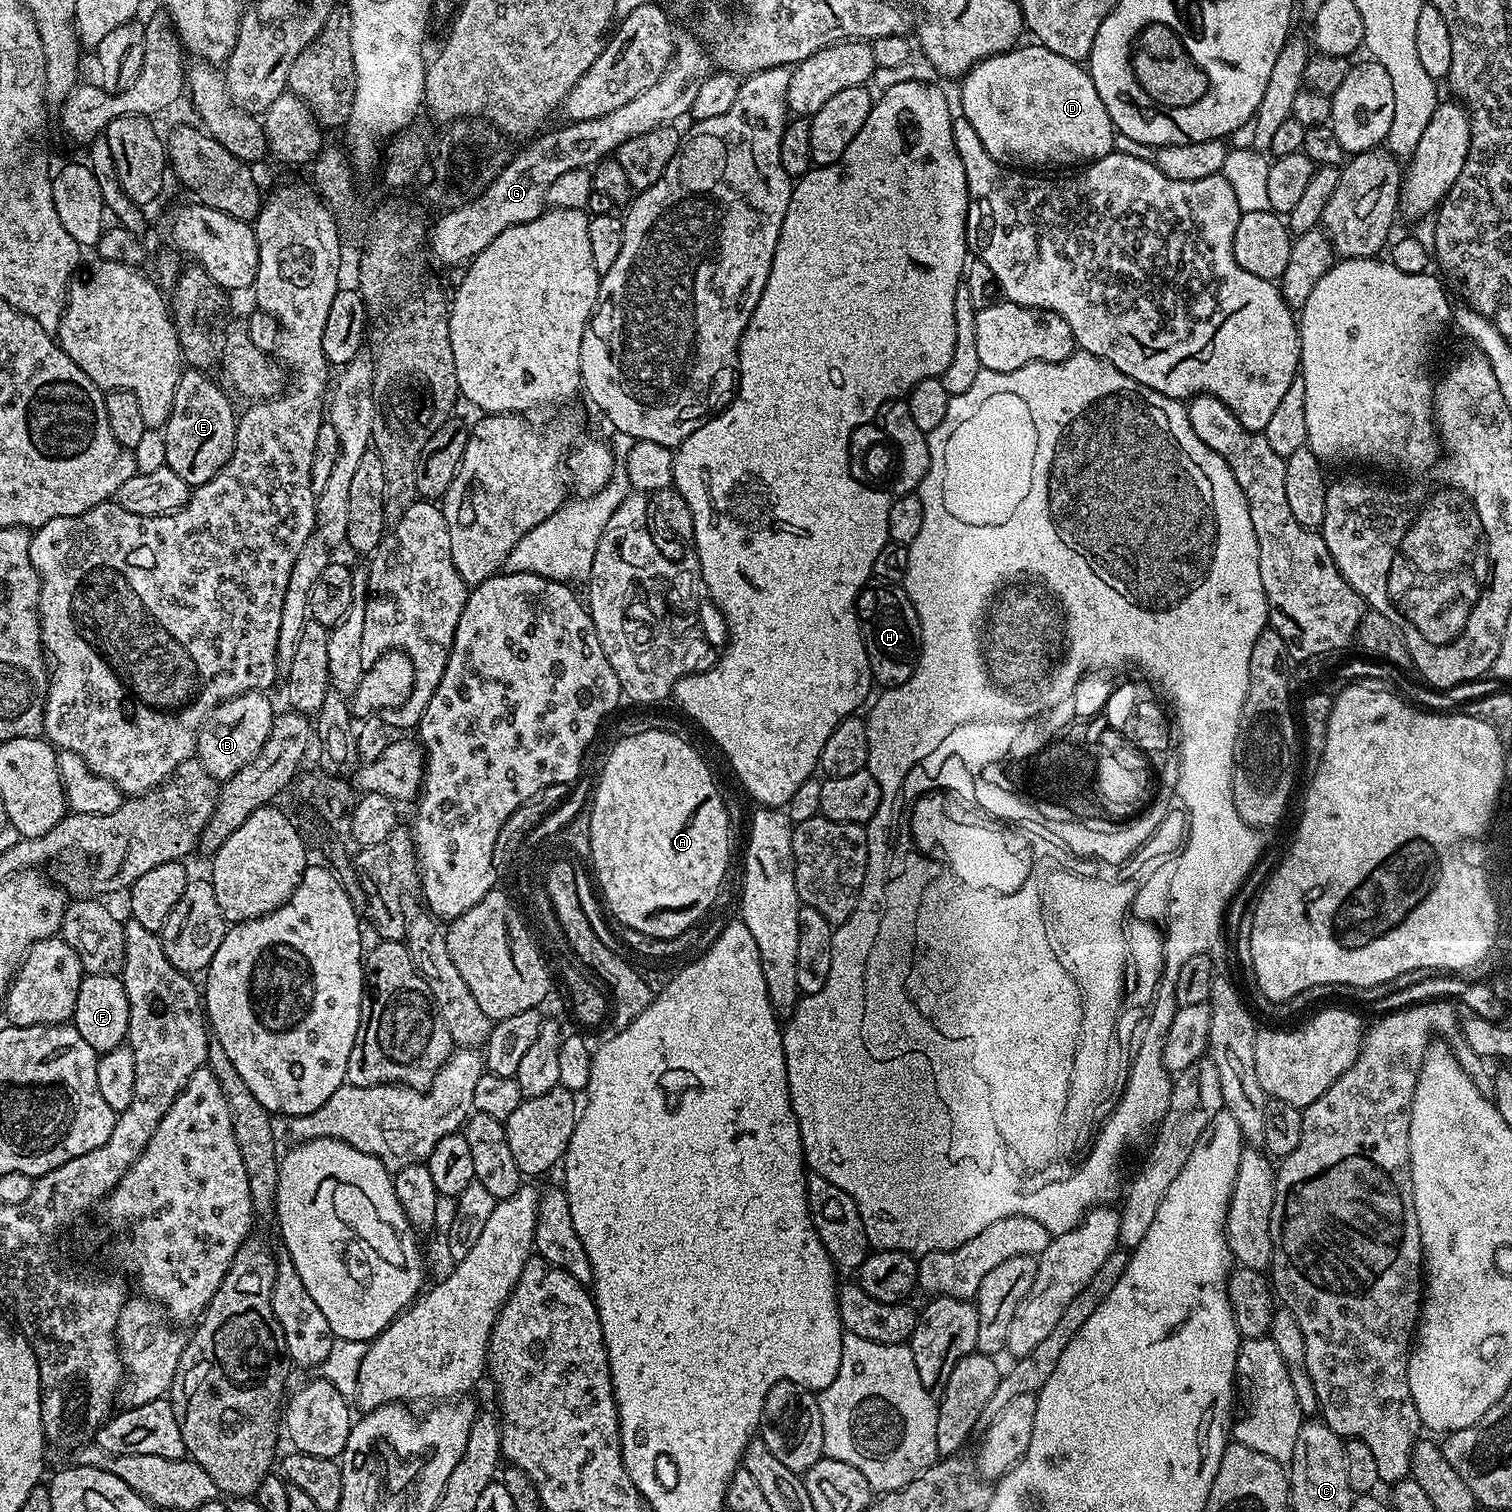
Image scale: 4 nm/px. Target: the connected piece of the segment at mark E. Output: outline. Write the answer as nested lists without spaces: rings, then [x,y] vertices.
[[[204,370],[198,372],[181,371],[178,390],[174,390],[174,402],[168,415],[168,421],[163,426],[164,441],[166,442],[166,466],[182,478],[189,486],[205,484],[226,466],[230,454],[234,450],[236,441],[236,421],[238,419],[237,409],[232,409],[232,404],[228,401],[229,393],[219,388],[214,381],[208,377],[209,373]]]

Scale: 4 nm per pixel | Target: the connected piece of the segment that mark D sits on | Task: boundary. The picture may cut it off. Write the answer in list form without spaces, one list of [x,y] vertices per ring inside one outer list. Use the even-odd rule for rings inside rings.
[[[1039,42],[1031,43],[1017,46],[1010,52],[1000,52],[997,56],[988,56],[985,60],[977,60],[976,65],[969,72],[964,73],[959,81],[959,84],[961,83],[959,111],[966,118],[966,122],[970,122],[970,126],[974,126],[974,134],[978,134],[978,142],[982,142],[982,146],[986,146],[986,154],[990,154],[990,158],[994,158],[1000,164],[1007,165],[1012,162],[1008,160],[1017,160],[1020,164],[1029,164],[1032,167],[1029,169],[1032,170],[1044,170],[1047,164],[1087,166],[1092,161],[1100,160],[1103,156],[1111,154],[1115,145],[1112,143],[1118,140],[1118,136],[1112,127],[1112,119],[1102,102],[1102,98],[1098,98],[1098,90],[1094,86],[1091,75],[1077,61],[1062,58],[1062,54],[1054,54],[1054,50],[1044,47]]]

